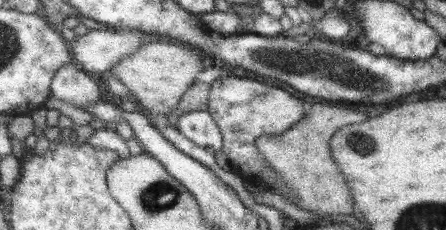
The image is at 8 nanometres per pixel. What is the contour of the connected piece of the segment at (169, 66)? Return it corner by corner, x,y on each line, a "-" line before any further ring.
148,39
139,44
133,54
119,58
119,62
108,69
108,74
113,74
123,83
129,97
137,100
148,115
170,116
183,92
196,80
197,72
203,69
201,57
191,47

